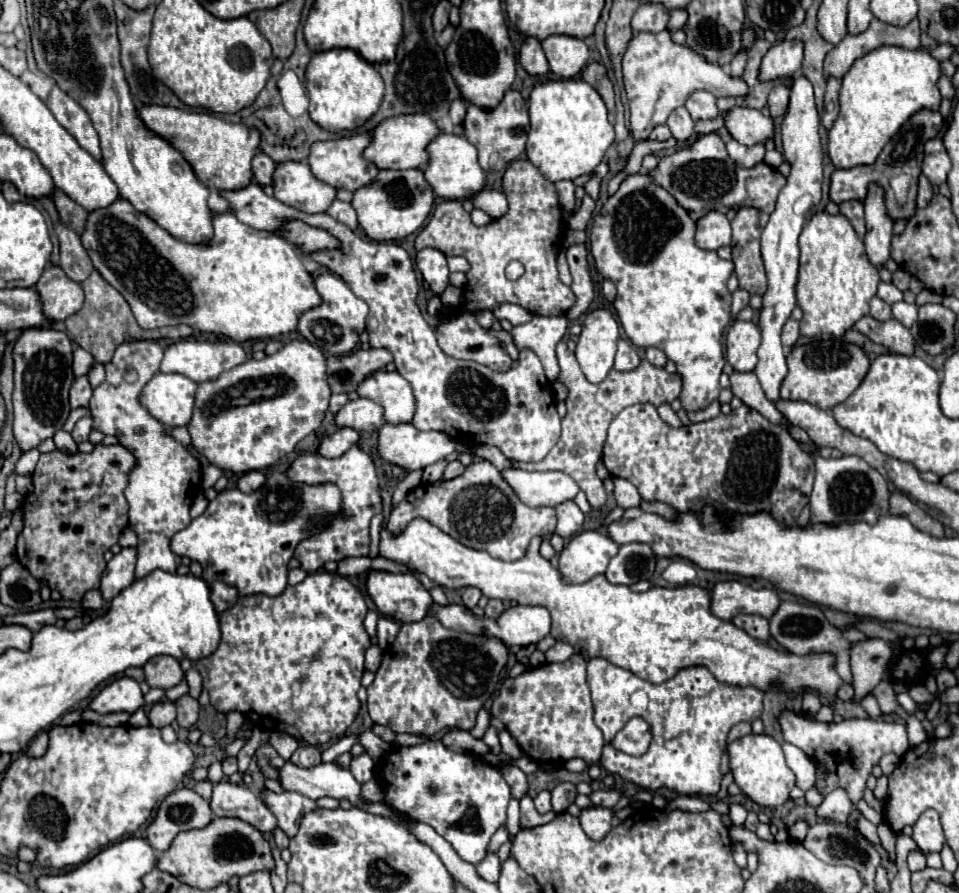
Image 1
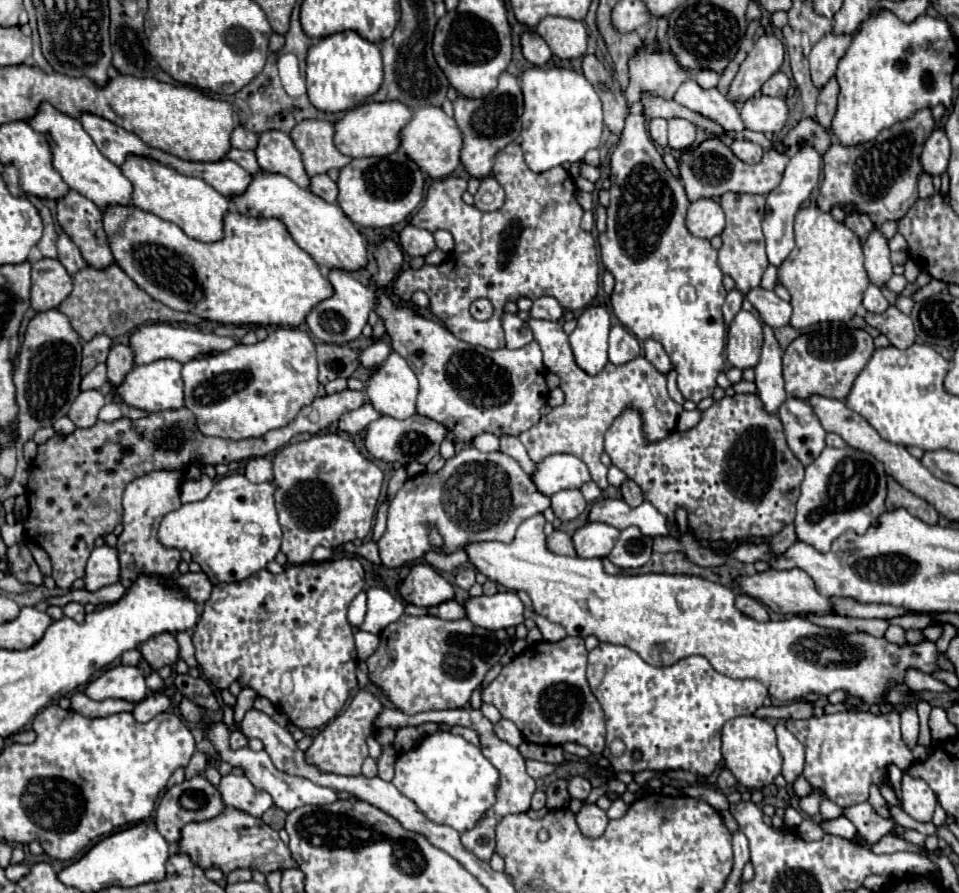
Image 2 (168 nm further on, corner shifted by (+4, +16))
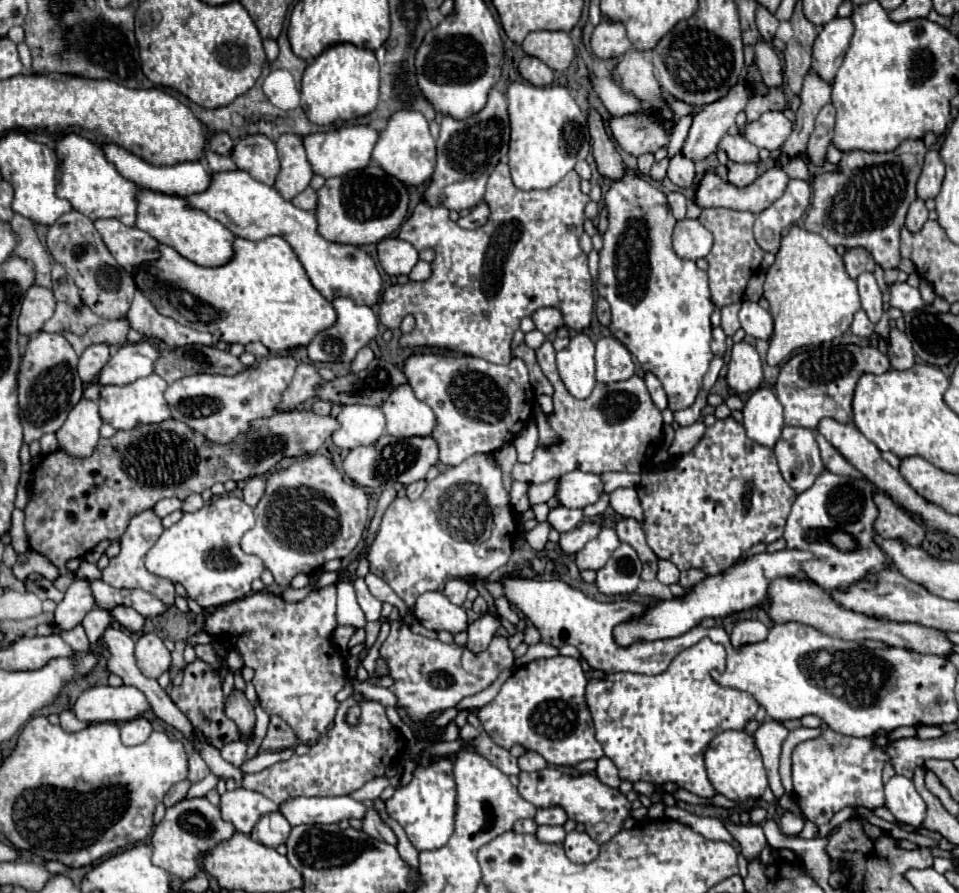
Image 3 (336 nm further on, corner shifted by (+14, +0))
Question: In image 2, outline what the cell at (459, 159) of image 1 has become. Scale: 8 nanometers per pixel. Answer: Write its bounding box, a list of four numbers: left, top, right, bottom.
[400,106,462,180]

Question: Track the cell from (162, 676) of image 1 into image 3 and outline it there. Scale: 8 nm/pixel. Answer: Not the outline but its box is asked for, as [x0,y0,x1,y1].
[136,634,170,678]

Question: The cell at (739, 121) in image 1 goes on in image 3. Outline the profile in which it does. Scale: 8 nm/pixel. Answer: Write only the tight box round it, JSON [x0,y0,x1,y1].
[744,112,792,152]

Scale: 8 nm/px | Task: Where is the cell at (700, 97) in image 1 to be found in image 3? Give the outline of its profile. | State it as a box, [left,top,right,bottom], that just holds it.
[720,134,758,162]

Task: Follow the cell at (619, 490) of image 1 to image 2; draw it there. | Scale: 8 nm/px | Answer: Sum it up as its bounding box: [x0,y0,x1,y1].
[622,480,644,508]

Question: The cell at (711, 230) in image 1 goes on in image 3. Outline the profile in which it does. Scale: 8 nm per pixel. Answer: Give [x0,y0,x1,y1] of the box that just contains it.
[674,220,712,260]

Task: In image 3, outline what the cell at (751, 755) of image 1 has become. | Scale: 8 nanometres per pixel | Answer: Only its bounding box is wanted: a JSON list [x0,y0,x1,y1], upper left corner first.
[704,730,768,802]

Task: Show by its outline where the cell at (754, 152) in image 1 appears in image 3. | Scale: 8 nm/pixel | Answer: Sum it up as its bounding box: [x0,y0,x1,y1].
[728,162,758,186]

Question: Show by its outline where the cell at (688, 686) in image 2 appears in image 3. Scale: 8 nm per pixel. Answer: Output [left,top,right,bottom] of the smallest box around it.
[586,638,758,798]

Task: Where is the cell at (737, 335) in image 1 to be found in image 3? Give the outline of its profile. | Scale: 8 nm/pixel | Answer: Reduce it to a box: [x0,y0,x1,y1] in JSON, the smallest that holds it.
[726,342,762,396]

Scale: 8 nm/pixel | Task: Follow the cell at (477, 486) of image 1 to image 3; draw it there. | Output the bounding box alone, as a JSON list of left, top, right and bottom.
[368,454,518,608]

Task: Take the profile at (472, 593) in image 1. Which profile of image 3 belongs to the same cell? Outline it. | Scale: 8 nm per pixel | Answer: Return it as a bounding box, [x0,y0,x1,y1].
[444,578,470,606]

